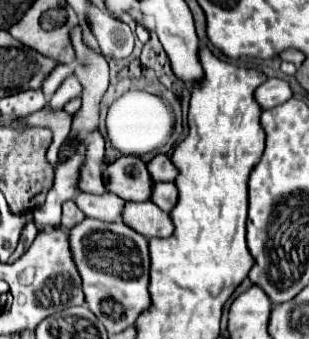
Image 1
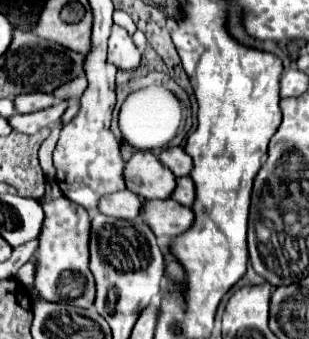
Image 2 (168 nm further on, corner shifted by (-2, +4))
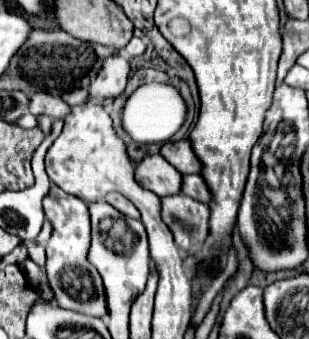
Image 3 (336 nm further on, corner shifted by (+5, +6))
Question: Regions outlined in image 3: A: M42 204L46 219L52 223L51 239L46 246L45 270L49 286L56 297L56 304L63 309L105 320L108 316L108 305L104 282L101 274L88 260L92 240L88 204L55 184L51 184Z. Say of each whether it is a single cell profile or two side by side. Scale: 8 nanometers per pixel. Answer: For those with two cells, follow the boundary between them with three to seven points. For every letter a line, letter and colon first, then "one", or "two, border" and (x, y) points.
A: one

